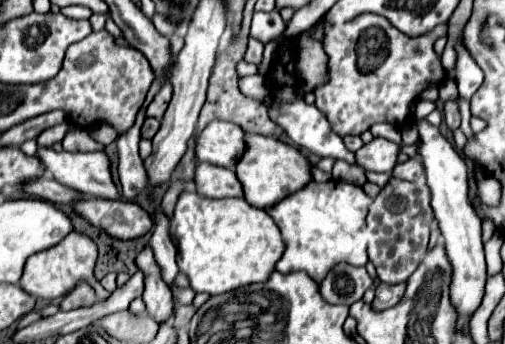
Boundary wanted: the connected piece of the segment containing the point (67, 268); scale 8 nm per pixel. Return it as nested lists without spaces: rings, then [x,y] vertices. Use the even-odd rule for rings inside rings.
[[[70,232],[62,242],[58,242],[56,246],[38,252],[34,256],[28,258],[26,266],[24,266],[24,274],[22,274],[22,288],[36,296],[36,298],[58,298],[58,296],[66,296],[78,282],[88,282],[95,290],[98,300],[104,300],[110,296],[110,292],[106,291],[100,282],[94,278],[94,266],[96,266],[96,258],[98,258],[98,246],[96,242],[82,234],[82,232]]]

